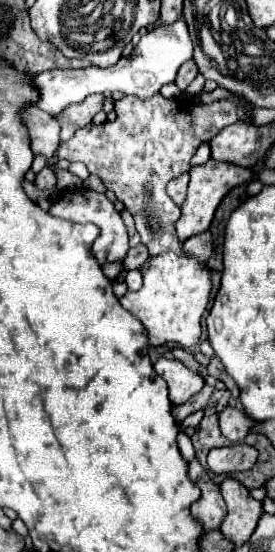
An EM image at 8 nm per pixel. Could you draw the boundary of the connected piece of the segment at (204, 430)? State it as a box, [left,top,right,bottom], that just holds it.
[191,415,231,463]

